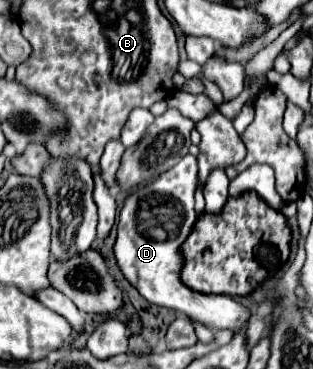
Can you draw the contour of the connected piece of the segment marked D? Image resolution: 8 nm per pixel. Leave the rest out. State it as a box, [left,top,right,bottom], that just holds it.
[115,155,249,333]

